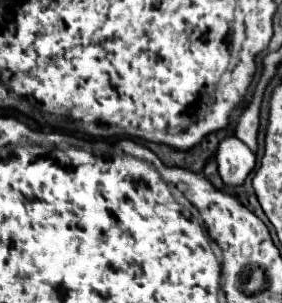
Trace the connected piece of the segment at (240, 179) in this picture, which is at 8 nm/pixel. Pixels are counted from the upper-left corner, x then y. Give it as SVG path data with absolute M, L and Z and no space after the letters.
M225 138L217 150L219 176L227 186L243 186L255 168L255 154L237 138Z

